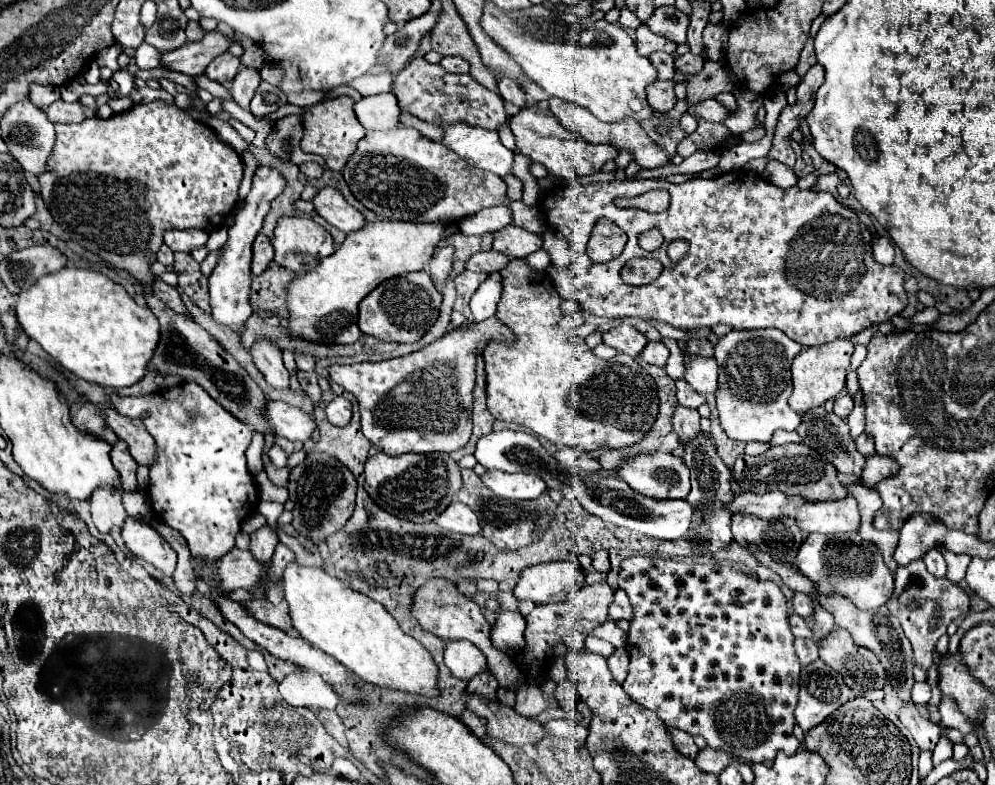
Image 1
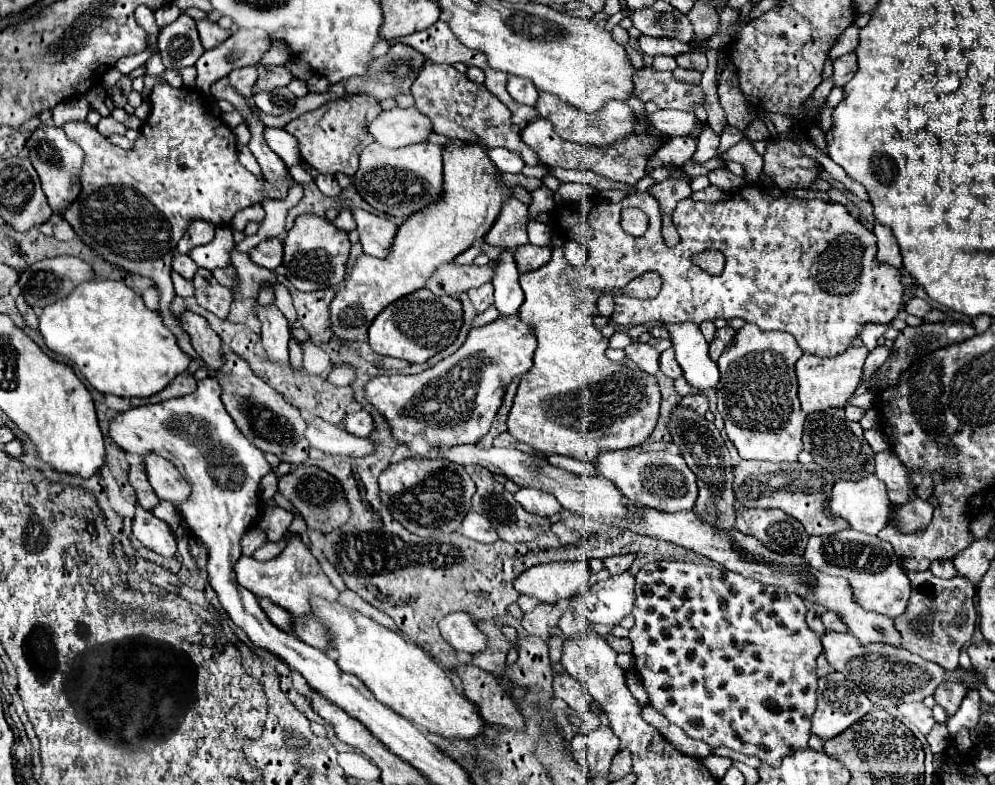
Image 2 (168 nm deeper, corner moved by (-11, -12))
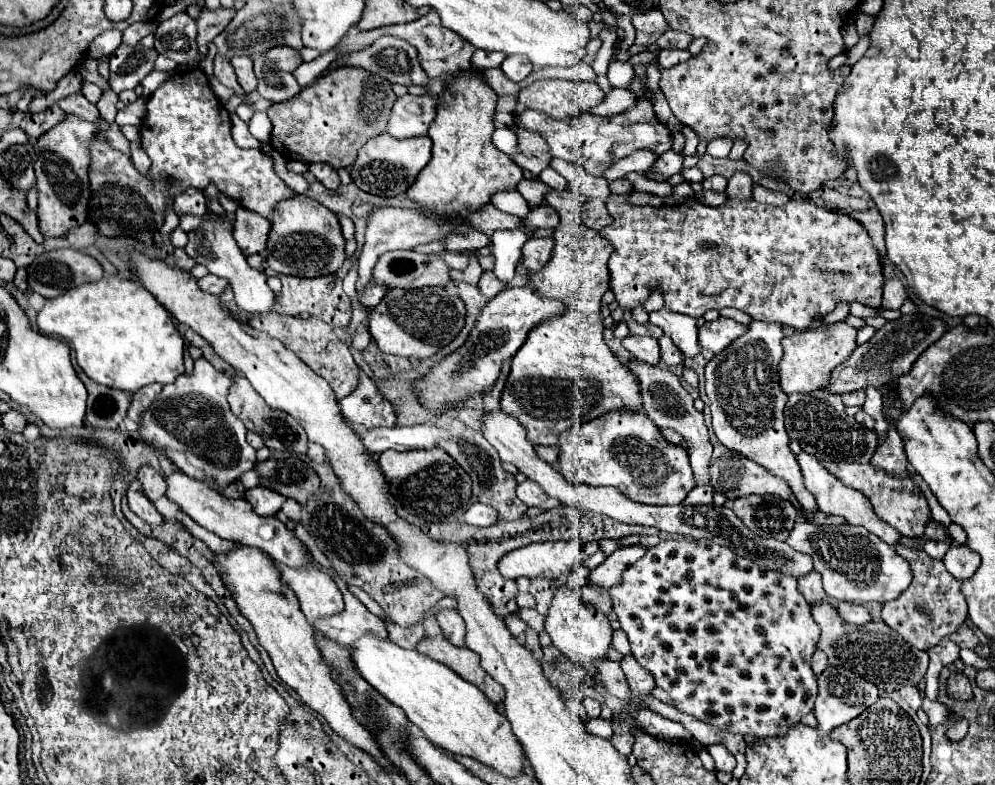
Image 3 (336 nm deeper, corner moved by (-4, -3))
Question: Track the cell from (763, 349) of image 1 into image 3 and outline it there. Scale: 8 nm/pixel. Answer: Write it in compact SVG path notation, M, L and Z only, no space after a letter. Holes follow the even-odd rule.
M751 322L749 330L739 336L727 350L713 356L705 366L705 394L711 402L711 424L717 440L749 460L763 466L787 482L795 500L799 502L797 514L809 516L817 510L815 496L803 486L803 476L795 454L789 450L789 436L783 424L783 406L787 394L779 386L777 366L783 356L781 348L783 328L769 322Z

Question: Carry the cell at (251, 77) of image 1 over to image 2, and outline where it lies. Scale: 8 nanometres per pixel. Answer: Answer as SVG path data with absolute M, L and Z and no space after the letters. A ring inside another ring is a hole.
M258 67L258 81L254 87L254 93L262 93L262 91L272 91L278 87L288 85L292 79L292 75L284 69L284 67Z

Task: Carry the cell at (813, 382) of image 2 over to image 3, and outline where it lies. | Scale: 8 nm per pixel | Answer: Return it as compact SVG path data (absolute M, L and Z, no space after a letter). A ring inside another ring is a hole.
M835 322L835 326L815 326L815 330L795 332L783 338L783 358L779 362L779 384L785 394L821 390L829 382L829 374L857 348L857 330L847 322Z

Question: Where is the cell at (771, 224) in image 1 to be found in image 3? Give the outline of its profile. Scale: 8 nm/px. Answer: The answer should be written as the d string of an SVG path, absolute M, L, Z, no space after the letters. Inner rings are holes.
M611 194L607 198L607 210L609 214L613 216L613 224L609 224L601 236L607 238L613 246L615 246L615 252L611 254L611 268L609 268L609 274L611 274L611 290L615 294L615 300L631 310L635 308L637 304L643 304L649 294L651 294L651 288L653 286L661 286L663 290L663 298L665 298L665 306L669 310L675 310L675 312L681 312L681 314L687 314L687 316L693 316L693 318L699 318L703 316L707 310L721 310L725 306L731 306L731 308L737 308L737 310L743 310L747 312L753 320L763 320L763 322L779 322L779 324L785 324L785 326L791 326L795 330L807 330L809 326L813 326L815 322L819 322L819 314L827 314L831 310L835 310L835 306L839 302L861 302L861 304L867 304L871 308L879 308L881 306L881 288L883 288L883 274L881 274L881 260L879 260L879 254L871 242L871 238L867 236L865 228L851 216L847 214L837 214L837 212L831 212L823 206L817 206L813 200L809 198L791 198L785 206L781 208L775 208L775 206L769 206L769 204L759 204L755 200L747 200L747 202L741 202L741 200L727 200L727 204L719 206L719 208L713 208L713 206L707 206L699 200L687 200L679 206L661 206L661 208L651 208L651 206L631 206L627 204L627 198L629 194L623 194L623 196L617 196L617 194ZM705 242L715 242L713 248L707 248Z

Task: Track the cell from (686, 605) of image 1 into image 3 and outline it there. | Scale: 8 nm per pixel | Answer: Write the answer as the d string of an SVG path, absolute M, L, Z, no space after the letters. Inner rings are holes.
M663 540L657 546L649 548L647 554L637 560L631 568L623 572L619 586L611 588L613 610L619 618L621 628L627 632L631 642L631 654L635 654L637 662L647 668L655 676L655 684L669 692L675 700L677 710L685 714L693 714L699 720L719 726L729 732L753 734L755 738L767 736L781 736L797 724L803 714L813 710L813 702L817 698L817 678L811 670L811 656L817 648L819 640L819 626L811 616L811 606L797 590L797 578L787 578L787 574L779 574L775 570L763 570L763 566L755 566L755 562L747 562L747 558L739 558L731 554L731 550L715 544L715 542L695 542L695 540Z

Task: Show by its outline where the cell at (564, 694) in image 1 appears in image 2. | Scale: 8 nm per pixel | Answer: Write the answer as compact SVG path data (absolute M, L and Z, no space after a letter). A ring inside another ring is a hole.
M554 675L554 697L560 697L568 703L568 707L572 707L578 715L584 715L586 711L590 711L592 705L592 697L590 693L584 691L584 687L580 683L576 683L576 679L572 675Z

